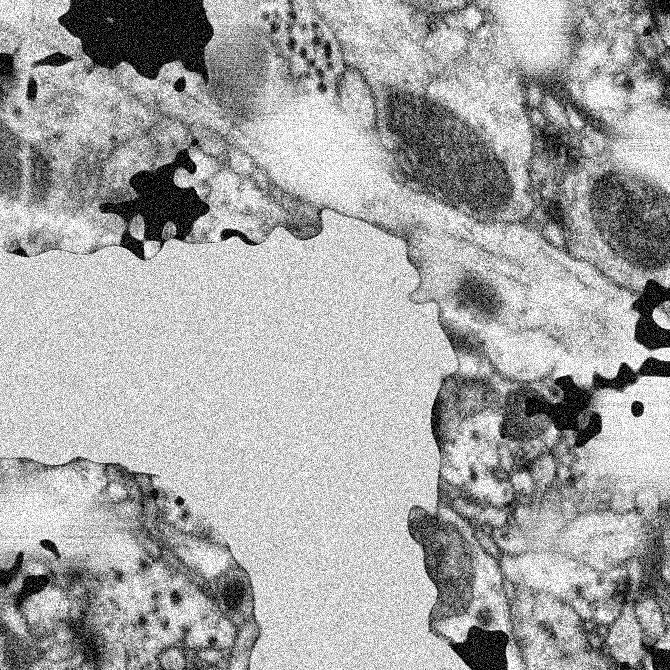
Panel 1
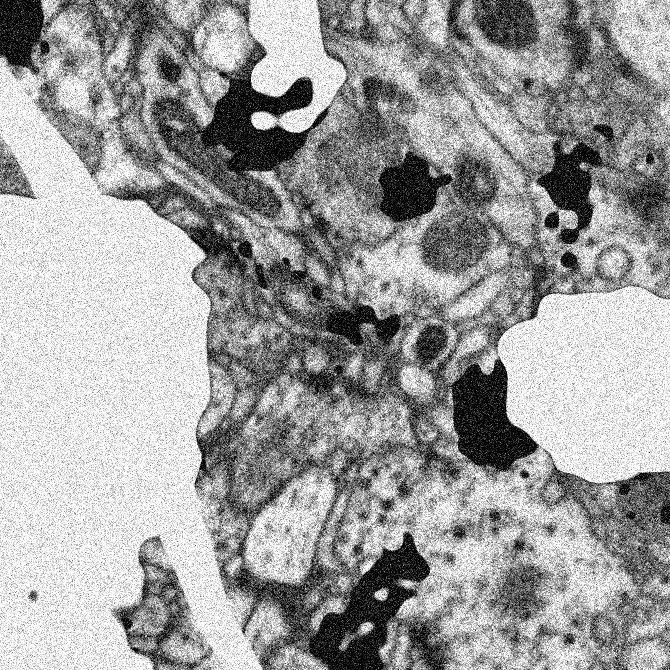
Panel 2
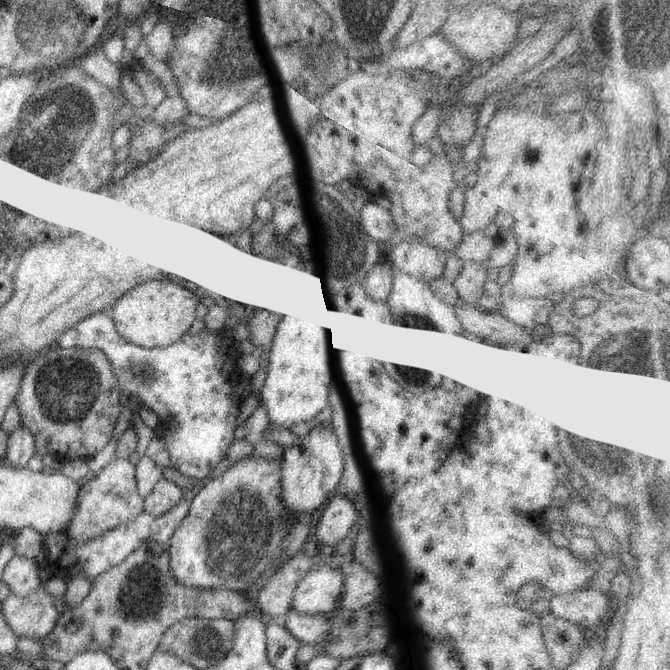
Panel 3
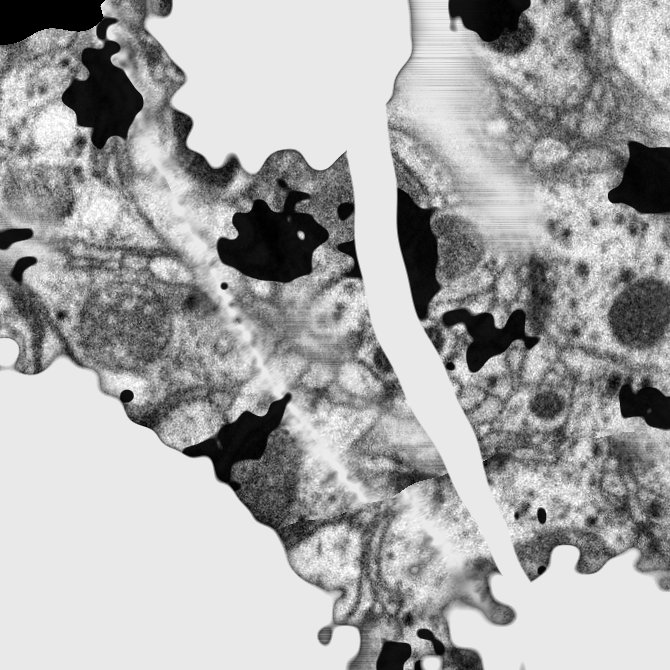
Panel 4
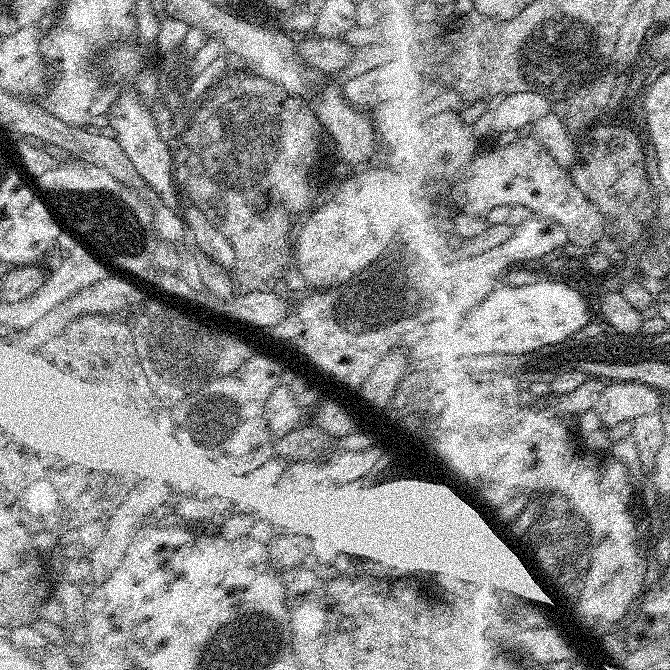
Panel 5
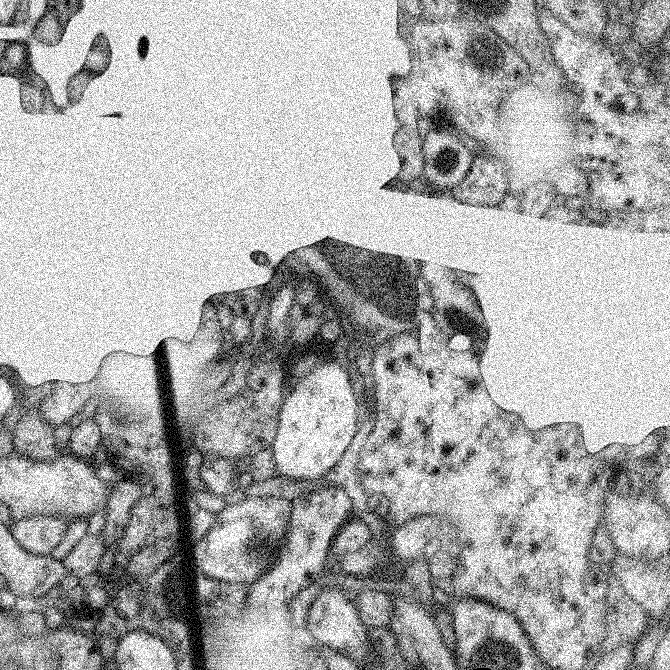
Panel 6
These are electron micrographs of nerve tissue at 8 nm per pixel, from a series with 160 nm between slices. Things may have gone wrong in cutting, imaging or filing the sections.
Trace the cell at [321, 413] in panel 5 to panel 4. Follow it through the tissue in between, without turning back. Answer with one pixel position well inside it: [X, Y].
[489, 367]

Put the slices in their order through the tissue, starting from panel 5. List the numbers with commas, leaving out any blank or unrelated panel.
5, 4, 2, 6, 3, 1

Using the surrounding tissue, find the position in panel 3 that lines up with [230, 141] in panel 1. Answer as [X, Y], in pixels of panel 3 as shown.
[377, 52]

